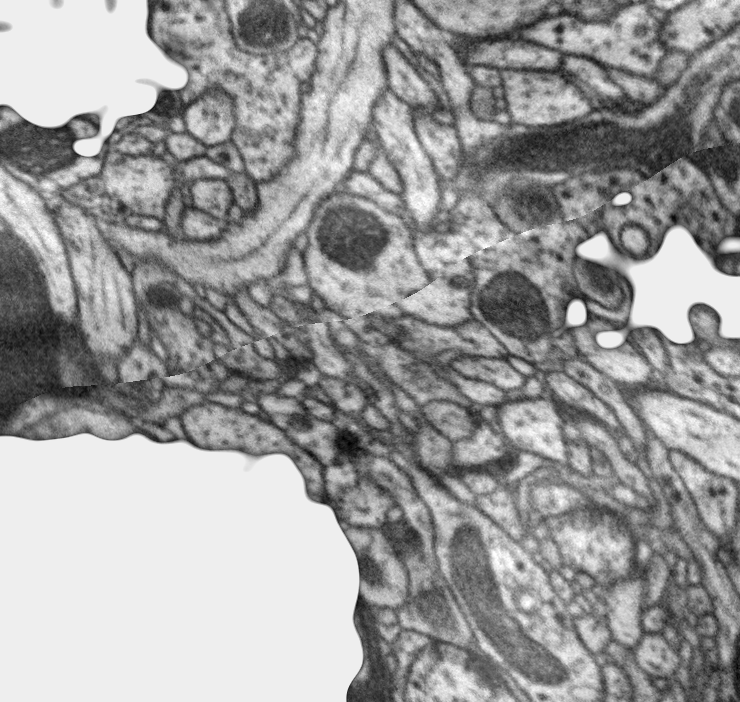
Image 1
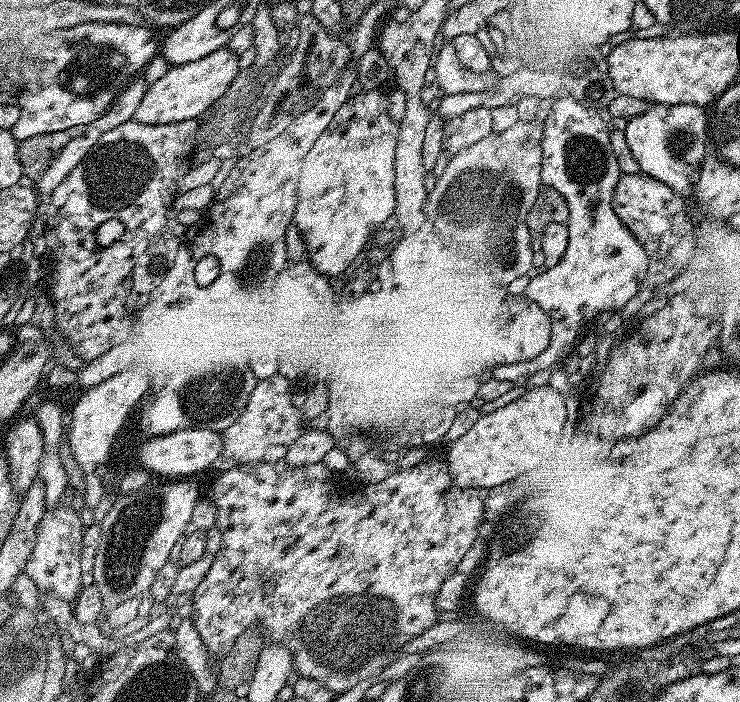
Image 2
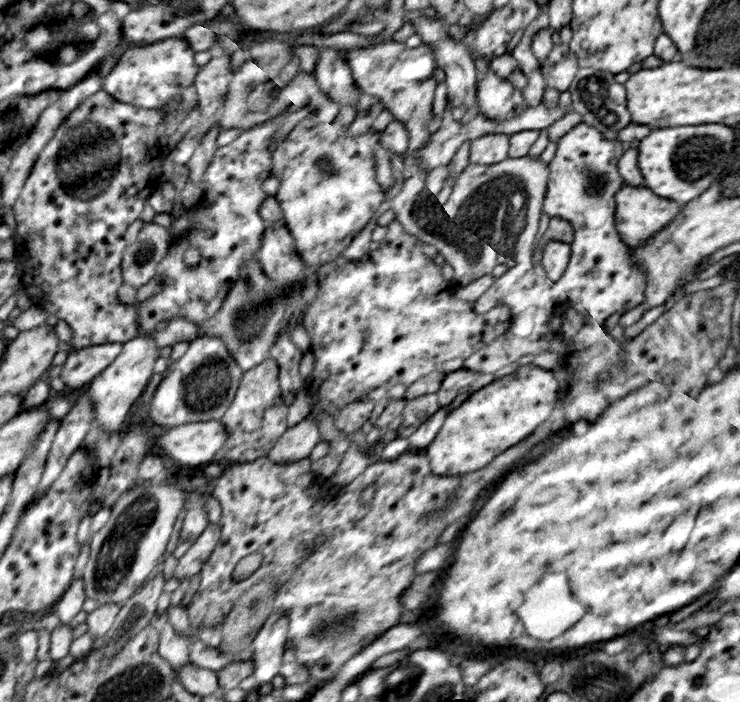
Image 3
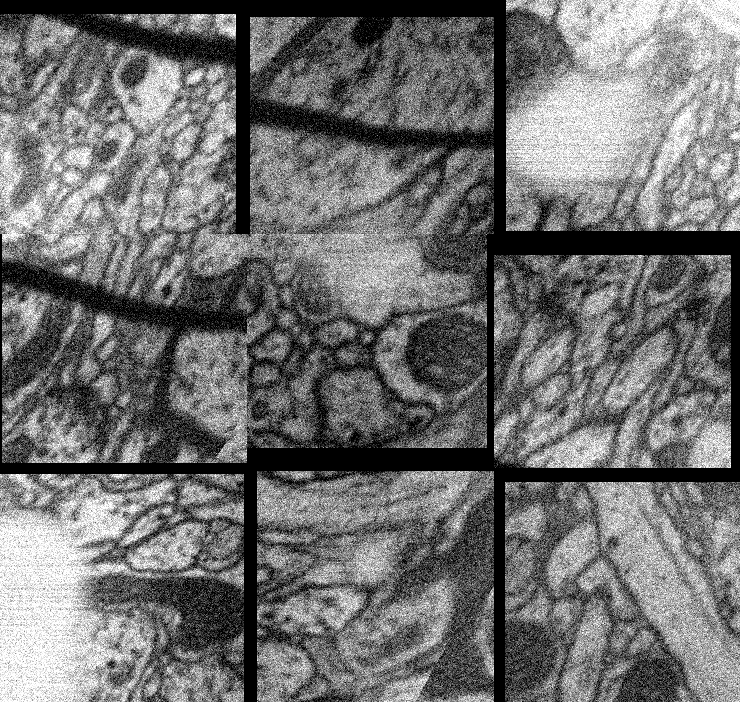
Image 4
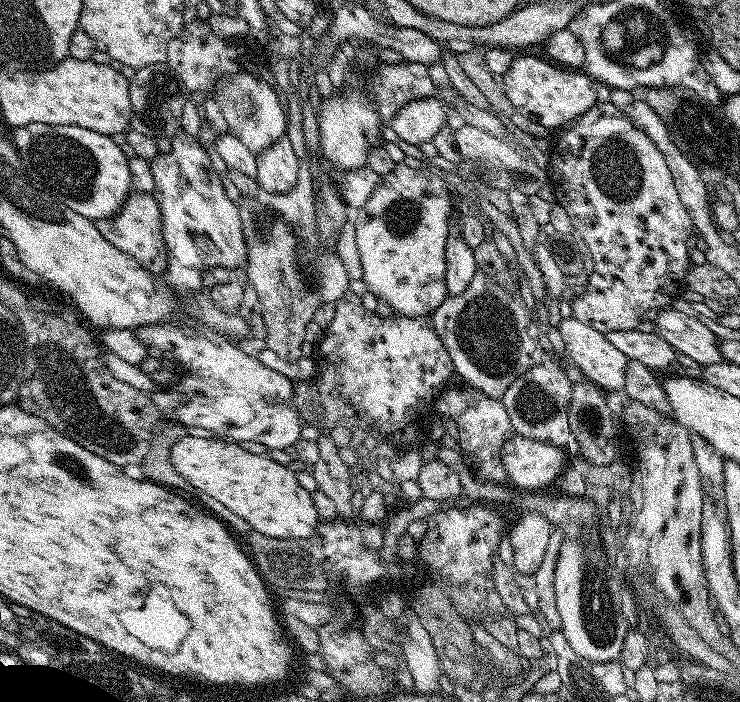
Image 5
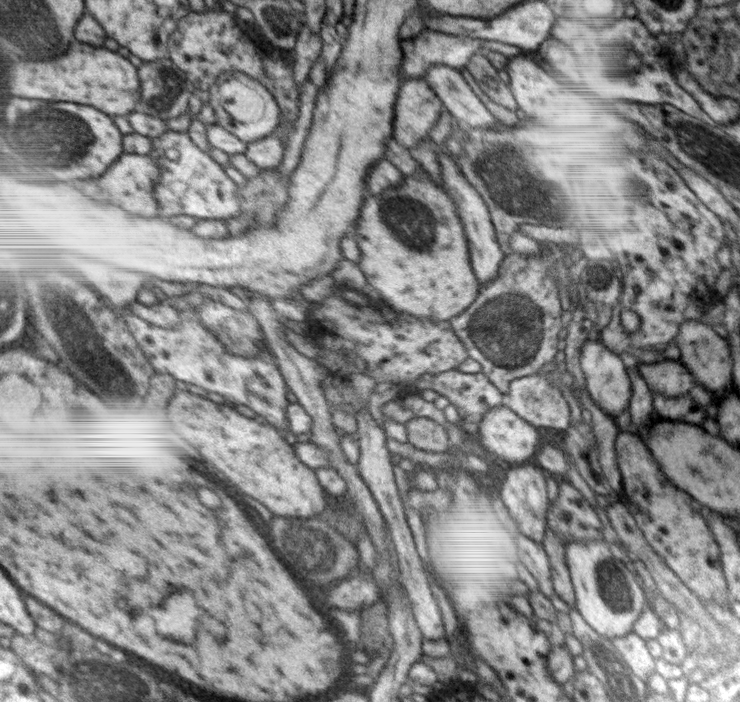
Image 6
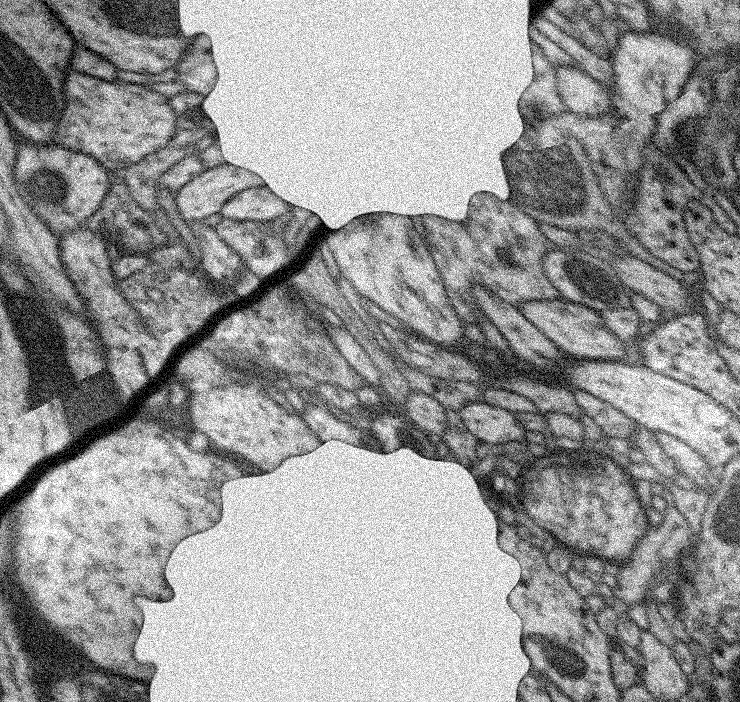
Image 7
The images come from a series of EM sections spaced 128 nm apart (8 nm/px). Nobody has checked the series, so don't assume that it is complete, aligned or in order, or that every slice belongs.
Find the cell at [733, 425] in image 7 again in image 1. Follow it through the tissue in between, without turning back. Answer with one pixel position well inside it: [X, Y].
[726, 446]

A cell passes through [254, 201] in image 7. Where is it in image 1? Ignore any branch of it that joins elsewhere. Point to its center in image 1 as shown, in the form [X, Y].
[214, 197]

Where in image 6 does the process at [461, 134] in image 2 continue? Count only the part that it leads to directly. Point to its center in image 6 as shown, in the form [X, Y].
[268, 154]

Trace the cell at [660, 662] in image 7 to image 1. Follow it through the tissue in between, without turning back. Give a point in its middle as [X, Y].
[655, 655]

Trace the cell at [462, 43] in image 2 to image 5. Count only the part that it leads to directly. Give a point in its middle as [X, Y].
[253, 111]

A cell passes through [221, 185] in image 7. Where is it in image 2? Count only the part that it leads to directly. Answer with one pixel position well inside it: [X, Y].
[652, 212]

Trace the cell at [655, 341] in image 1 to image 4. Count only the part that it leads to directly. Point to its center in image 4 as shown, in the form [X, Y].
[605, 372]

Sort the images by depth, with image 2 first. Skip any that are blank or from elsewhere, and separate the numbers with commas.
2, 3, 5, 6, 4, 1, 7

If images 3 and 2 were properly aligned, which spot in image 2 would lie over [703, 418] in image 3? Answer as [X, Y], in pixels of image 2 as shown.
[698, 462]

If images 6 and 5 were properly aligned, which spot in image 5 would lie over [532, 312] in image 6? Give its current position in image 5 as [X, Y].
[510, 306]

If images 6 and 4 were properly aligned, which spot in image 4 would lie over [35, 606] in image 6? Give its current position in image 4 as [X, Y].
[439, 170]

